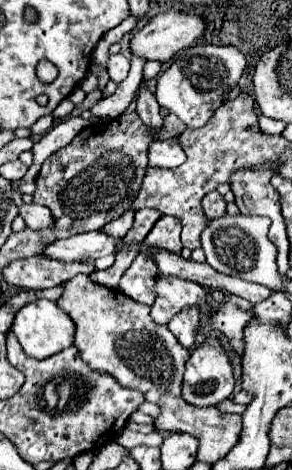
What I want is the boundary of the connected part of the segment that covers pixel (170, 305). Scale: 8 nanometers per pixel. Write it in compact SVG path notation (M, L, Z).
M159 275L157 279L157 299L151 305L151 319L159 325L167 325L175 313L191 307L207 305L207 291L193 283L179 277Z

